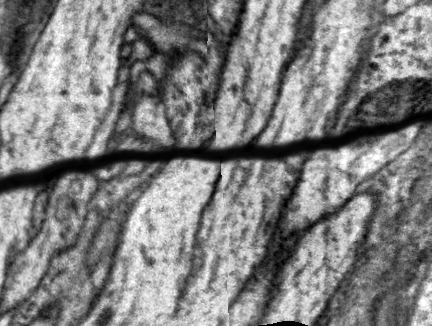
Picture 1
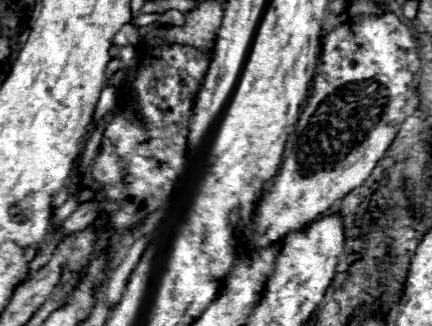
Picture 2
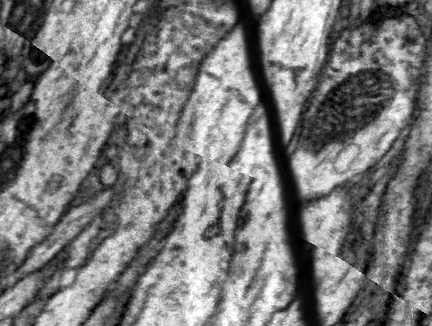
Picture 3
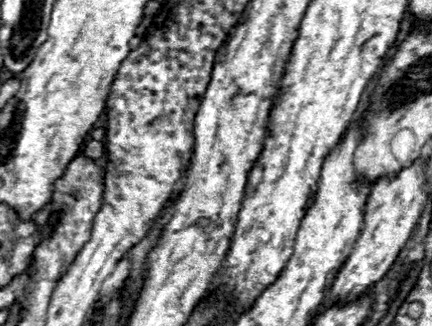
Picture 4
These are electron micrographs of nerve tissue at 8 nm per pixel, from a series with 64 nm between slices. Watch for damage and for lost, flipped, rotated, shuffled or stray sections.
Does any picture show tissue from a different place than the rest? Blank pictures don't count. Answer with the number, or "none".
none

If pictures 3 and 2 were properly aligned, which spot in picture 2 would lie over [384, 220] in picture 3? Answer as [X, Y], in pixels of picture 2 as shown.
[379, 225]

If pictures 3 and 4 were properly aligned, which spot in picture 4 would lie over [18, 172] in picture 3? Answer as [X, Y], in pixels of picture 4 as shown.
[13, 150]

